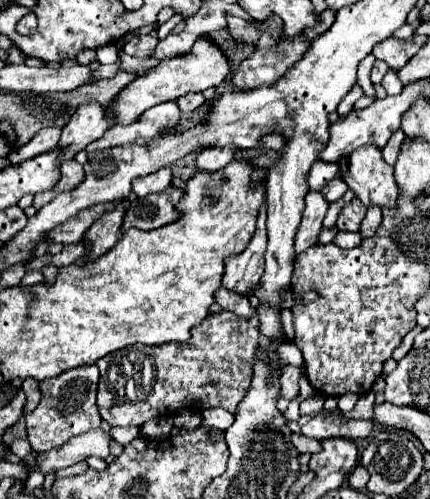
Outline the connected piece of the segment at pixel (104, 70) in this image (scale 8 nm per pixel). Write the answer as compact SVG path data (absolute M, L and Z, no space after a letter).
M119 60L114 64L99 65L99 67L94 71L91 78L91 83L95 83L102 79L113 78L120 69Z

